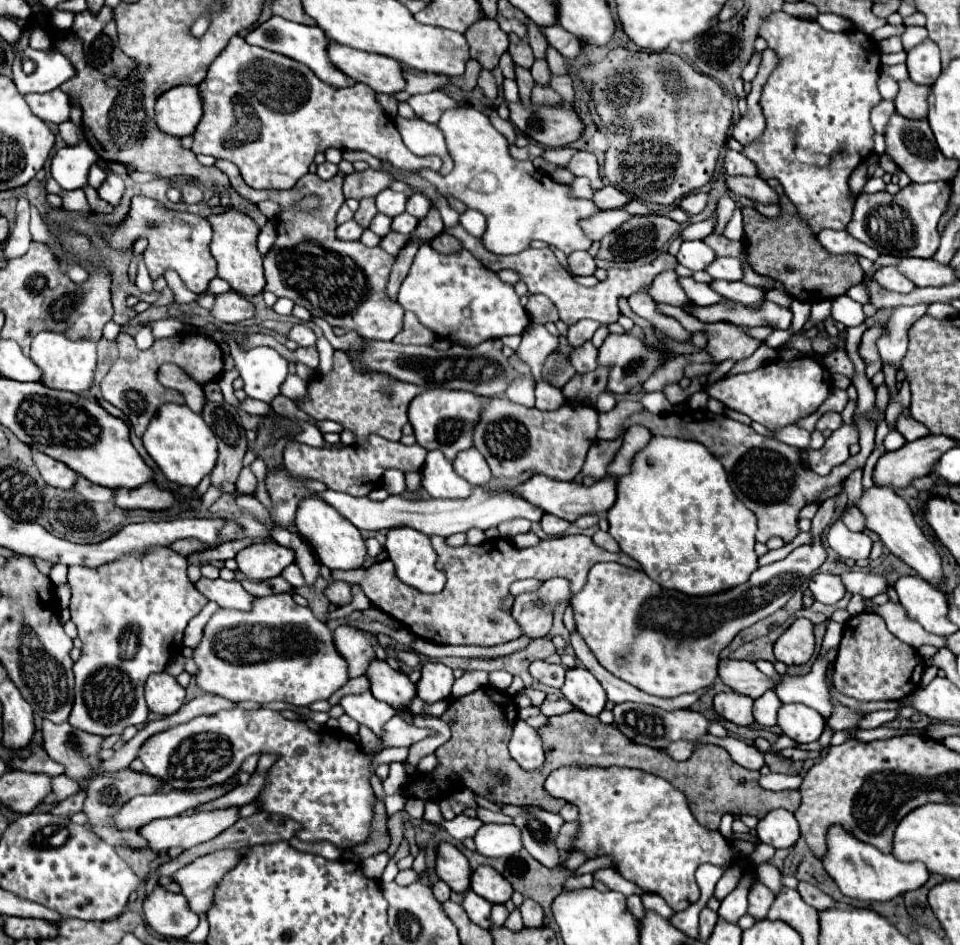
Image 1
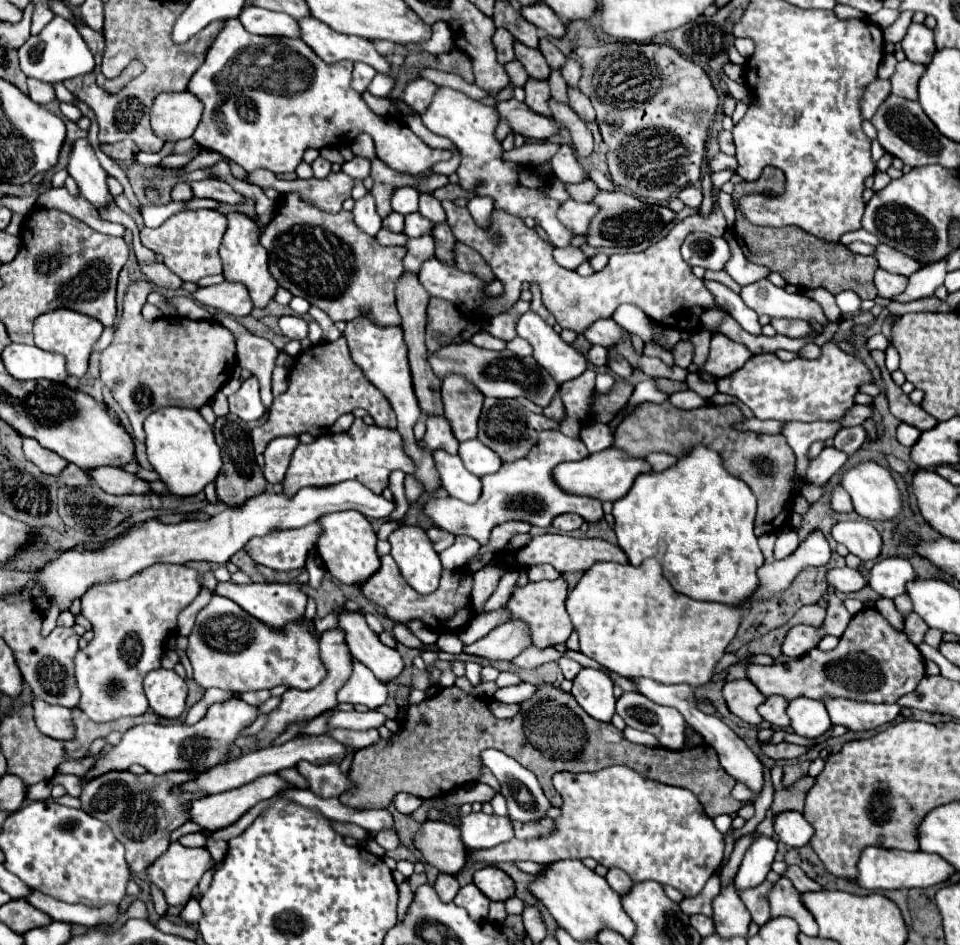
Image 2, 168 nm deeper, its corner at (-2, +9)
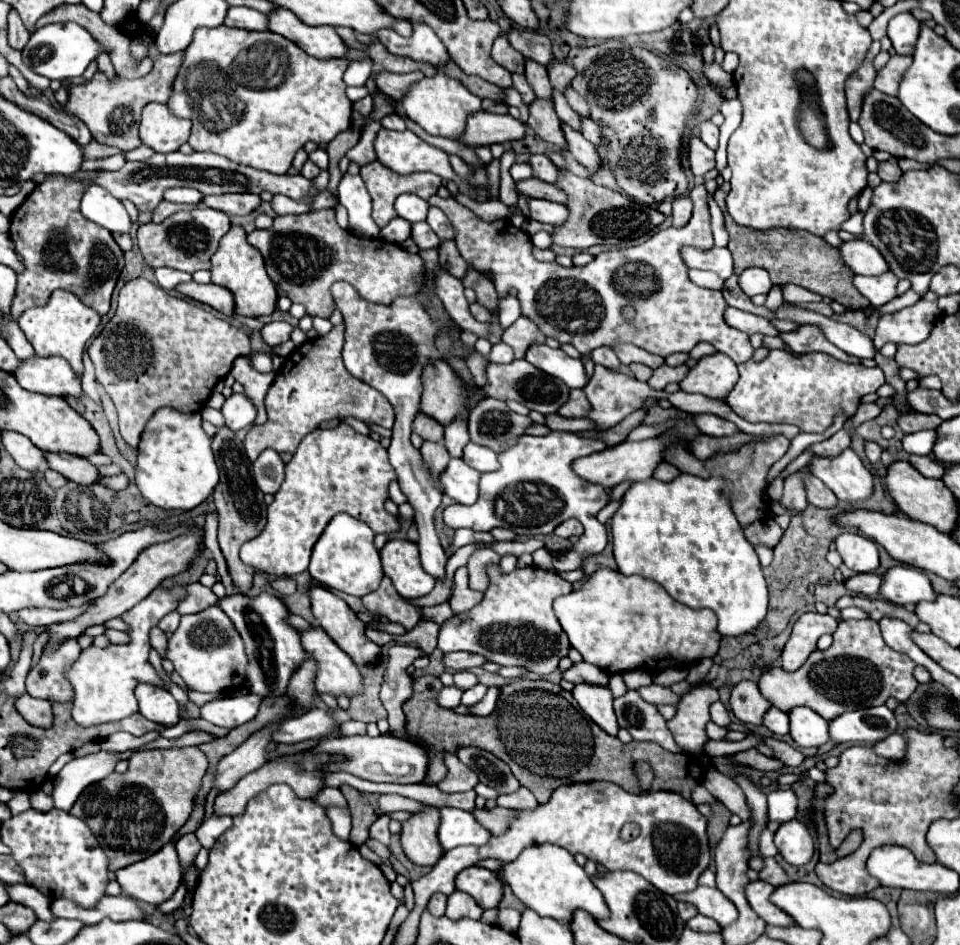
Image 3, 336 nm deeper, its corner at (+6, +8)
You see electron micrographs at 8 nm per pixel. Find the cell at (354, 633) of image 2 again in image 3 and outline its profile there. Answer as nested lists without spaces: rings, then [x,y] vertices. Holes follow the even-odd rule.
[[[315,581],[309,583],[307,591],[309,591],[309,597],[311,597],[311,607],[313,607],[313,615],[315,615],[317,623],[325,629],[325,633],[327,633],[355,663],[367,665],[367,663],[373,663],[373,661],[381,655],[381,647],[365,637],[365,623],[349,609],[349,605],[347,605],[341,597],[337,597],[337,595],[331,593],[327,587],[323,587],[323,585],[315,583]]]

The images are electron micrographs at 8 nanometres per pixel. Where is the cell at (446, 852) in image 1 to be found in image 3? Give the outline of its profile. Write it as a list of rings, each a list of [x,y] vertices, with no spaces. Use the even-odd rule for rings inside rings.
[[[425,807],[413,813],[401,825],[401,845],[405,855],[417,865],[435,865],[443,855],[441,847],[437,845],[439,809]]]

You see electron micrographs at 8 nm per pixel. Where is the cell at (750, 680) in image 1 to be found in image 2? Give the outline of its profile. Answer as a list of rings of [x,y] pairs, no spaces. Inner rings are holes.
[[[863,608],[851,618],[835,650],[821,652],[819,648],[813,648],[811,654],[787,664],[745,664],[745,668],[747,678],[763,692],[763,696],[779,694],[787,700],[799,696],[821,700],[829,694],[861,702],[897,702],[903,694],[913,692],[917,682],[925,676],[923,664],[925,658],[917,646],[907,640],[905,632],[891,628],[891,624],[875,608]]]

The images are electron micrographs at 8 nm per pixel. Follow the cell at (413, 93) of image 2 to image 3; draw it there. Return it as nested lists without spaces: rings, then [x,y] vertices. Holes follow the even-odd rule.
[[[379,71],[377,77],[375,77],[375,83],[377,83],[379,91],[383,91],[385,95],[399,101],[403,97],[403,93],[407,93],[409,85],[417,79],[421,79],[421,77],[423,77],[421,71],[411,71],[411,73],[403,73],[403,75],[389,73],[389,71]]]

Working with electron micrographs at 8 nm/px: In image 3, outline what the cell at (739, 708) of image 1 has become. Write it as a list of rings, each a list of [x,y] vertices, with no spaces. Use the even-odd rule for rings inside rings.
[[[741,681],[735,685],[729,703],[735,717],[751,725],[761,725],[765,711],[771,707],[771,703],[761,695],[757,683],[753,681]]]

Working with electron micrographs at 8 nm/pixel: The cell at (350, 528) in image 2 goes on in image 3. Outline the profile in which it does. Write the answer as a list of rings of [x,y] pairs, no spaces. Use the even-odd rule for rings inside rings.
[[[345,513],[335,515],[329,521],[325,533],[319,537],[317,545],[313,547],[309,565],[311,577],[335,591],[343,591],[355,597],[363,597],[375,591],[383,579],[383,569],[379,561],[379,551],[373,545],[373,537],[375,533],[367,523],[353,519],[351,515]]]

